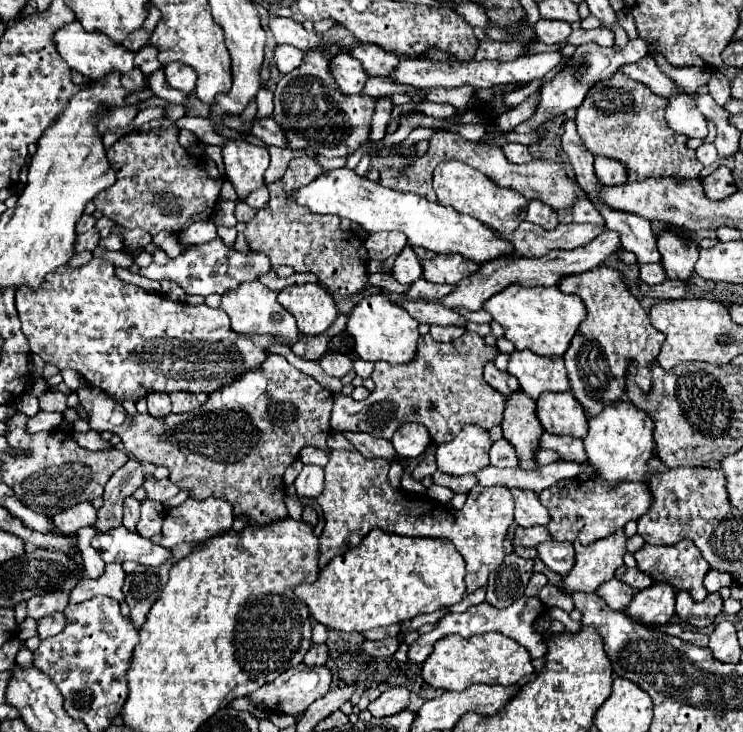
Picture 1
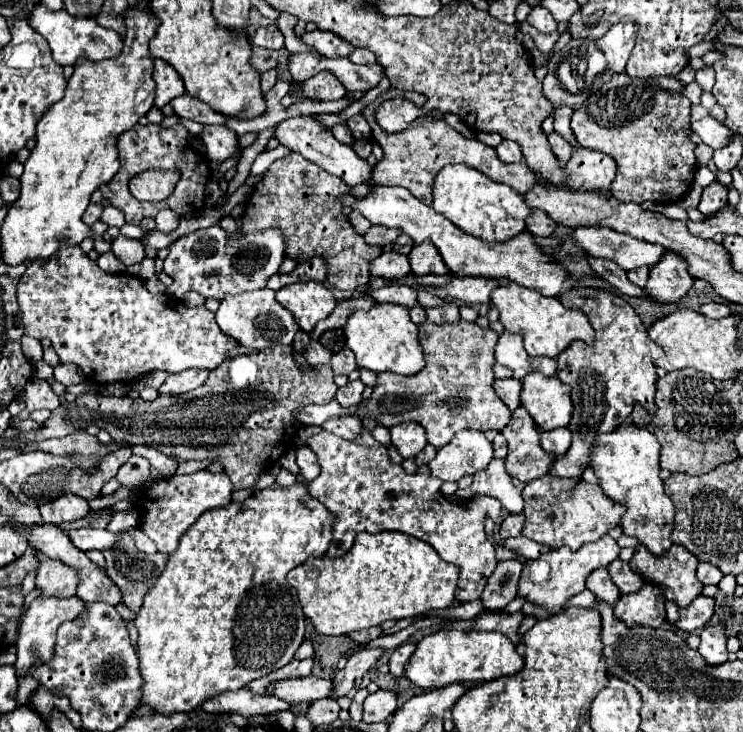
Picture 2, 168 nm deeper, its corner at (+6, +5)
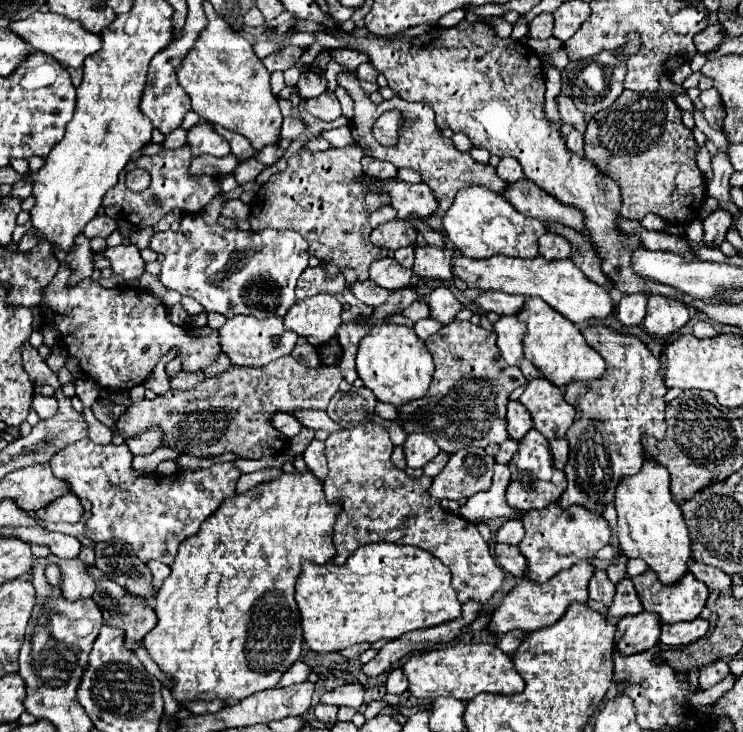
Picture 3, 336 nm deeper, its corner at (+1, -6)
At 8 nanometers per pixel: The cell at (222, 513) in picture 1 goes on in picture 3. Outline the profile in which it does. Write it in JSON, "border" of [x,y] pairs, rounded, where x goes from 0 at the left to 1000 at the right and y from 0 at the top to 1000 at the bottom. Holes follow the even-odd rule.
{"border":[[[110,598],[100,607],[92,607],[81,617],[75,617],[67,628],[70,645],[75,653],[94,661],[94,669],[105,680],[118,680],[124,686],[124,708],[116,713],[113,732],[124,740],[143,740],[148,735],[159,735],[172,740],[180,749],[180,757],[199,770],[202,765],[213,765],[218,770],[231,770],[240,754],[240,746],[258,730],[269,724],[269,716],[293,697],[301,680],[318,675],[318,656],[323,653],[323,639],[312,631],[291,631],[275,642],[240,642],[231,650],[215,648],[188,648],[178,639],[178,617],[170,607],[127,607],[121,598]]]}

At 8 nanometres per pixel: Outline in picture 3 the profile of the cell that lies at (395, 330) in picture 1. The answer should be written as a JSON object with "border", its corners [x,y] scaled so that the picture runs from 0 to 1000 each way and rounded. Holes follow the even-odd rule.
{"border":[[[503,443],[501,454],[485,467],[479,505],[490,527],[498,530],[511,549],[541,555],[573,538],[581,522],[584,495],[573,478],[571,464],[565,464],[555,448],[533,443]]]}

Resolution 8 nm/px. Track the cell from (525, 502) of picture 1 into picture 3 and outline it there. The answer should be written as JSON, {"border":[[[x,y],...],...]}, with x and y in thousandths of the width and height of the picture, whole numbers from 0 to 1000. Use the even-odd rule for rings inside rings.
{"border":[[[665,634],[665,656],[662,656],[662,667],[649,672],[649,675],[638,675],[630,680],[630,686],[624,691],[619,691],[616,705],[627,708],[630,713],[646,713],[646,710],[657,710],[657,708],[694,708],[700,699],[686,694],[681,689],[681,664],[686,658],[686,642],[681,634]]]}

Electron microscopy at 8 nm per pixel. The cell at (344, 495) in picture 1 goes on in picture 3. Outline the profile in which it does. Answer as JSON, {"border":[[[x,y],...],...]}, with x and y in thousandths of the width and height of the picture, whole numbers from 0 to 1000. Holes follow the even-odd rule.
{"border":[[[482,579],[479,585],[460,585],[441,596],[441,650],[436,656],[436,675],[441,686],[460,683],[460,699],[452,708],[447,730],[455,751],[447,768],[463,770],[468,760],[490,743],[552,743],[584,757],[606,776],[608,801],[622,825],[630,820],[654,825],[673,803],[678,781],[659,760],[659,749],[641,724],[641,716],[630,716],[624,708],[598,699],[592,683],[576,675],[581,656],[576,650],[552,653],[544,642],[536,642],[525,631],[528,612],[530,607],[511,579]]]}

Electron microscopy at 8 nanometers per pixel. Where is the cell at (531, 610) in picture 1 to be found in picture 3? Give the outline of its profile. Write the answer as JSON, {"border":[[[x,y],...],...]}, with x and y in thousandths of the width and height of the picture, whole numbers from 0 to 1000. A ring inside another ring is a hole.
{"border":[[[530,913],[520,929],[520,945],[522,948],[541,948],[541,945],[546,945],[546,940],[549,940],[549,929],[546,929],[544,918],[538,918],[538,913]]]}

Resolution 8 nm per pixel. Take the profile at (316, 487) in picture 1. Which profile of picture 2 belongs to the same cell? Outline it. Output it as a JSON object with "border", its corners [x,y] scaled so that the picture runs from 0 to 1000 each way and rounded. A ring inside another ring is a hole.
{"border":[[[405,611],[400,613],[400,635],[405,641],[405,652],[410,657],[421,657],[429,649],[429,633],[424,619],[416,611]]]}

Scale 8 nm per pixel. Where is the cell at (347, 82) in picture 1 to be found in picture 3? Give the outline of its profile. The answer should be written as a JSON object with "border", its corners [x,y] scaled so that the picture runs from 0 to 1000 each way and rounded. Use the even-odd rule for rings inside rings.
{"border":[[[436,126],[428,134],[412,137],[412,150],[417,156],[423,156],[425,161],[431,161],[431,164],[452,164],[452,161],[460,158],[455,134],[450,128],[444,128],[444,126]]]}

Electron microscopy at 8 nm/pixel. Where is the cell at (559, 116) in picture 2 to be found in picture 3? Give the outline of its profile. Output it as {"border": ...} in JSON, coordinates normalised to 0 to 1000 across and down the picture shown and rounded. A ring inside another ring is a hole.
{"border":[[[751,128],[748,139],[751,139],[751,150],[754,150],[754,156],[756,156],[756,167],[773,169],[773,172],[775,172],[775,178],[786,178],[786,175],[789,175],[786,156],[773,145],[773,139],[770,139],[764,131]]]}

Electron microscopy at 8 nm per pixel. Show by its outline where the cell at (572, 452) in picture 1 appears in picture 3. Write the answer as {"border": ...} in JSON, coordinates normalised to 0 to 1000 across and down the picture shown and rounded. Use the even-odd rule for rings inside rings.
{"border":[[[762,598],[740,601],[740,617],[743,617],[746,639],[756,642],[759,634],[762,634],[762,628],[764,628],[764,601],[762,601]]]}

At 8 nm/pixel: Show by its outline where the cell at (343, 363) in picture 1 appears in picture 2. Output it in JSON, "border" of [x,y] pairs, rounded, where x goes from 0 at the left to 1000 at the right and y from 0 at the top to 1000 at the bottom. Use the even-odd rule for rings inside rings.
{"border":[[[402,452],[397,458],[394,474],[413,490],[416,499],[435,499],[435,496],[443,496],[448,488],[448,482],[443,477],[437,477],[429,466],[419,463],[416,455],[410,455],[410,452]]]}

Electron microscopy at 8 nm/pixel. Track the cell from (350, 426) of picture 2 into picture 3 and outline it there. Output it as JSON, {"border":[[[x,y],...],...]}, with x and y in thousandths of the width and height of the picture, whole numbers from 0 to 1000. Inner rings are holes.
{"border":[[[404,557],[404,560],[396,560],[390,566],[396,566],[398,574],[406,574],[406,582],[415,582],[420,587],[428,587],[428,585],[433,585],[439,590],[455,590],[458,587],[458,579],[444,574],[444,568],[433,560],[409,560],[409,557]]]}

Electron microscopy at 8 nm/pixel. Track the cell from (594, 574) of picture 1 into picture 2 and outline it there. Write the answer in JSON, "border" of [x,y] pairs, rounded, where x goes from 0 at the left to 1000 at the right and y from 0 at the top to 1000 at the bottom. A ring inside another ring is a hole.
{"border":[[[814,731],[801,742],[787,742],[777,753],[769,753],[760,747],[744,750],[724,764],[707,769],[701,791],[699,791],[699,813],[715,824],[723,824],[723,827],[739,832],[742,837],[750,837],[758,832],[758,827],[766,821],[766,816],[787,807],[787,794],[795,780],[801,780],[806,775],[817,775],[830,761],[833,761],[833,745],[822,731]]]}

